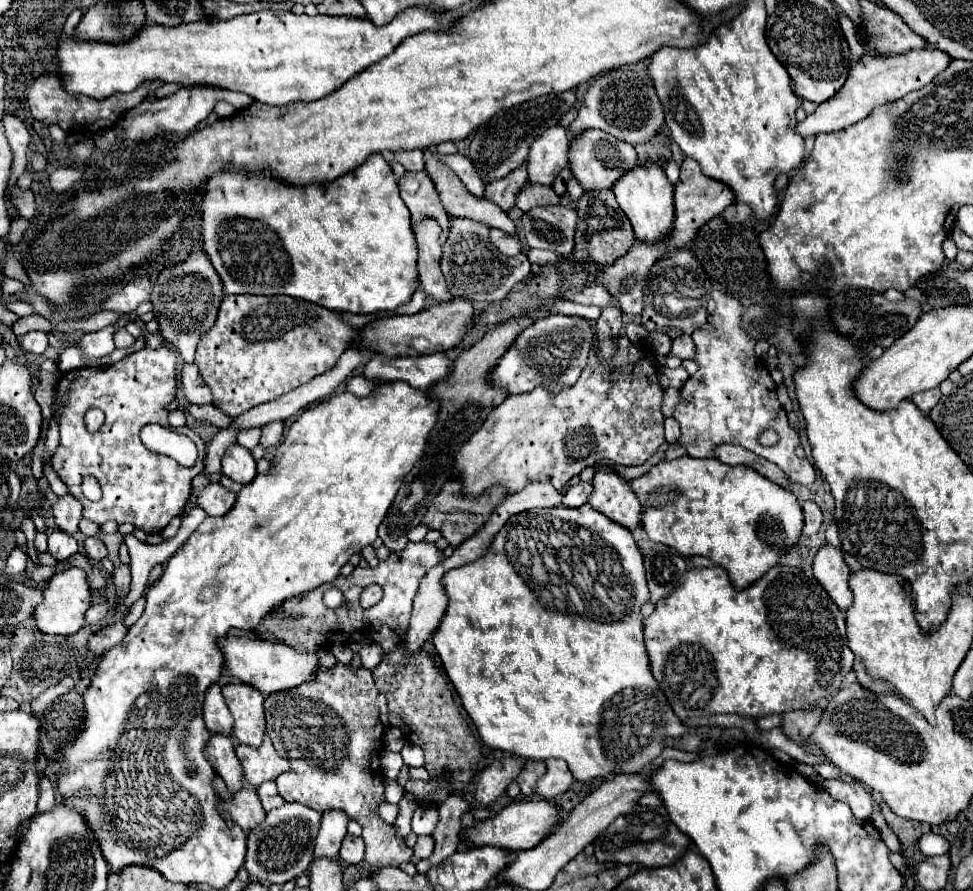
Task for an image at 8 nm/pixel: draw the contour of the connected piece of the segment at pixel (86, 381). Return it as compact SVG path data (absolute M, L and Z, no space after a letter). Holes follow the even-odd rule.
M163 346L159 350L133 352L109 368L77 368L59 378L57 392L65 392L69 402L67 406L55 406L61 444L51 458L51 466L69 486L71 494L83 504L83 518L97 524L105 524L107 520L115 520L117 524L129 522L147 534L159 534L171 518L181 514L191 492L191 480L203 470L203 440L187 426L177 430L189 436L199 450L197 464L185 468L169 456L147 450L139 438L141 428L151 422L171 428L167 422L167 406L177 394L177 362L177 352ZM89 408L99 408L105 414L105 424L95 434L89 434L83 422ZM85 476L95 476L101 484L103 498L99 502L89 502L83 496L81 480Z

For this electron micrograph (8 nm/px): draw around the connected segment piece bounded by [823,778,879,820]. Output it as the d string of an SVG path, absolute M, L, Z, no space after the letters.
M833 778L833 780L825 780L823 782L823 788L835 800L841 800L841 802L849 804L849 808L853 810L853 816L855 818L861 818L861 820L869 820L871 812L879 804L877 796L873 792L869 792L859 782L845 782L841 778Z

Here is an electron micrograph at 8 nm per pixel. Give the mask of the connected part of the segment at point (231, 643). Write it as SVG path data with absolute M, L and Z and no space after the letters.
M223 638L219 642L223 654L225 654L225 666L227 670L241 682L253 684L257 690L261 690L265 696L273 692L283 692L289 688L297 688L299 684L311 682L319 666L317 652L297 652L281 642L269 642L269 640L251 640L251 638Z

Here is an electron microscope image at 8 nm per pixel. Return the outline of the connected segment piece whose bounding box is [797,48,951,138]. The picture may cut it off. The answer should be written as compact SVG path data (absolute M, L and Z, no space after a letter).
M921 48L921 50L913 50L909 54L901 54L901 56L869 56L863 54L849 70L849 78L847 84L827 102L819 104L817 110L807 116L803 122L797 124L797 132L801 132L803 138L813 136L813 134L821 134L821 132L835 132L835 130L843 130L859 120L863 120L865 116L869 116L869 112L881 104L899 100L901 96L919 90L923 86L927 86L937 74L943 72L943 68L951 62L951 58L933 48Z

